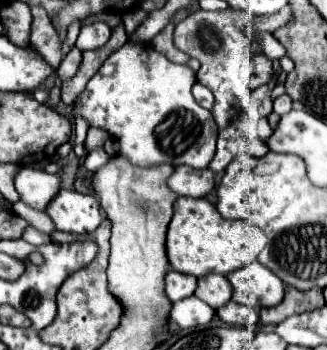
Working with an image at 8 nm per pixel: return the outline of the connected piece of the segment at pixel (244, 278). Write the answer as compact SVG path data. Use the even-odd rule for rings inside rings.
M258 261L228 273L228 281L234 287L232 299L252 309L274 307L284 299L284 281Z

